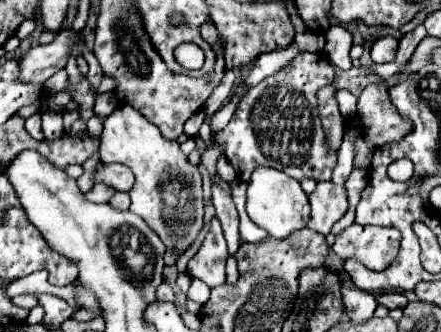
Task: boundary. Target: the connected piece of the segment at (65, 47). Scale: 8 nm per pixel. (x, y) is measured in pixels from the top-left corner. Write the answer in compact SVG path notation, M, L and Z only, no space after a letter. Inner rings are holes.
M63 29L53 43L33 47L21 57L21 79L43 85L53 73L67 65L69 57L81 57L81 35L73 29Z

